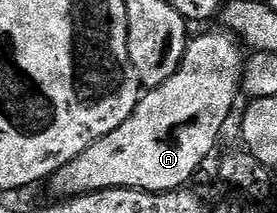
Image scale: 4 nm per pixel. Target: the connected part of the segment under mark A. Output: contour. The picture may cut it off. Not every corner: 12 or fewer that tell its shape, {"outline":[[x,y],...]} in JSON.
{"outline":[[217,29],[50,177],[63,197],[178,191],[242,91]]}

